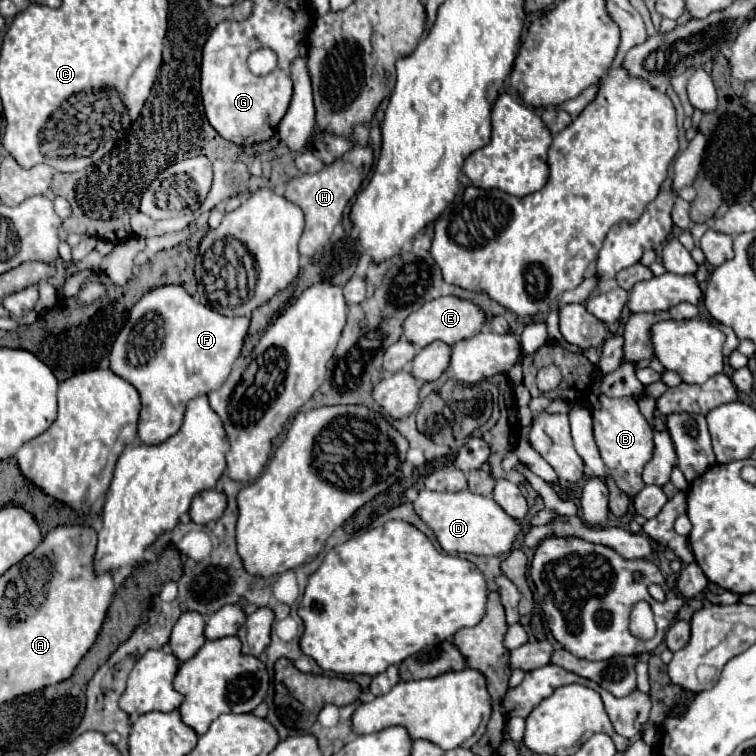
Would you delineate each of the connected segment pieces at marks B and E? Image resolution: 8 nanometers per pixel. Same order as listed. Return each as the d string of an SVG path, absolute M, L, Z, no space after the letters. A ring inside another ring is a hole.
M601 395L599 401L593 405L591 413L593 413L593 425L595 425L595 441L597 441L599 453L609 469L609 475L617 481L617 485L629 497L635 497L645 487L645 483L641 479L641 471L653 455L653 429L651 429L651 425L641 415L635 397L613 399L613 397Z
M447 295L447 297L433 299L429 303L425 303L419 311L411 313L405 319L405 325L403 325L405 333L403 335L419 349L429 345L431 341L437 341L437 339L445 341L447 345L455 345L459 339L467 339L467 337L477 335L485 325L485 317L487 317L485 311L481 307L477 307L473 301Z

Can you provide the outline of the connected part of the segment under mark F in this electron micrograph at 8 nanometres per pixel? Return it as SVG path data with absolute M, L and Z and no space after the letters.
M165 285L145 293L131 309L129 321L131 323L125 323L113 343L109 369L139 391L141 413L137 437L141 439L141 443L163 443L165 439L169 439L169 435L175 435L179 431L187 401L199 395L207 395L209 391L221 387L229 377L235 359L241 355L249 317L223 317L217 311L197 303L181 285Z

